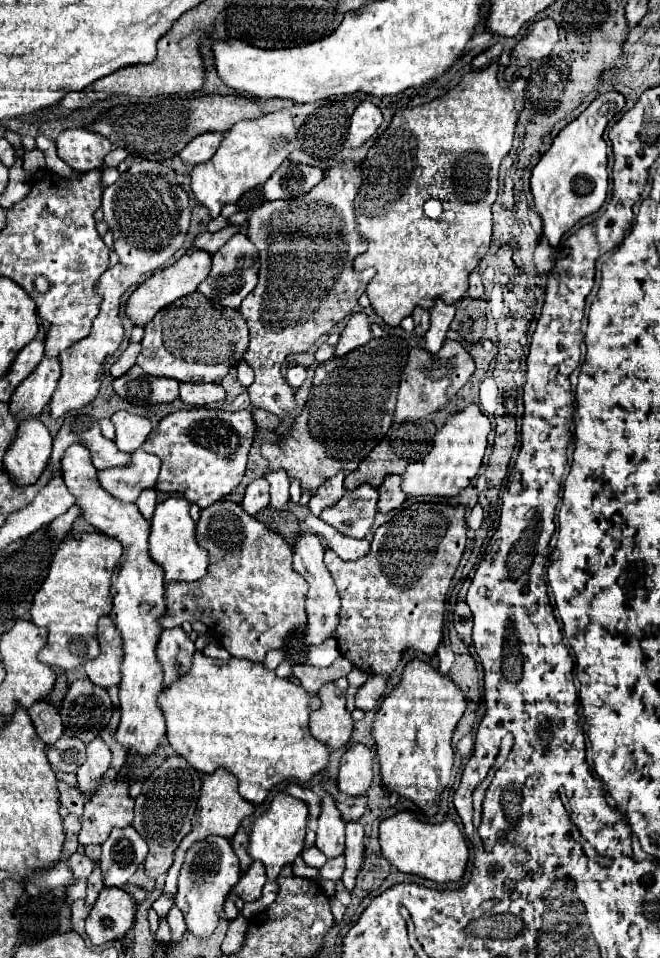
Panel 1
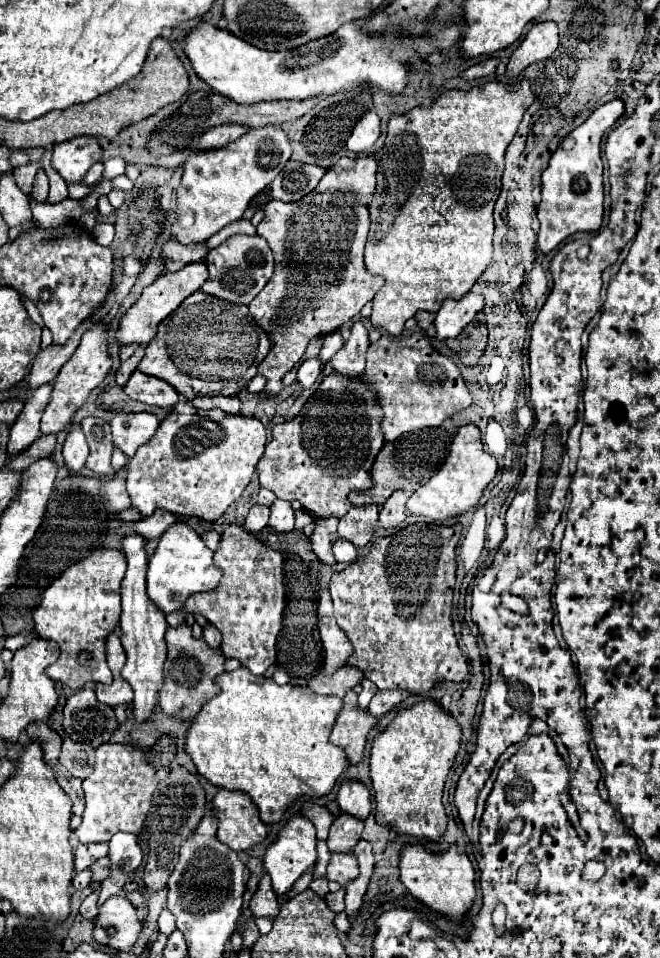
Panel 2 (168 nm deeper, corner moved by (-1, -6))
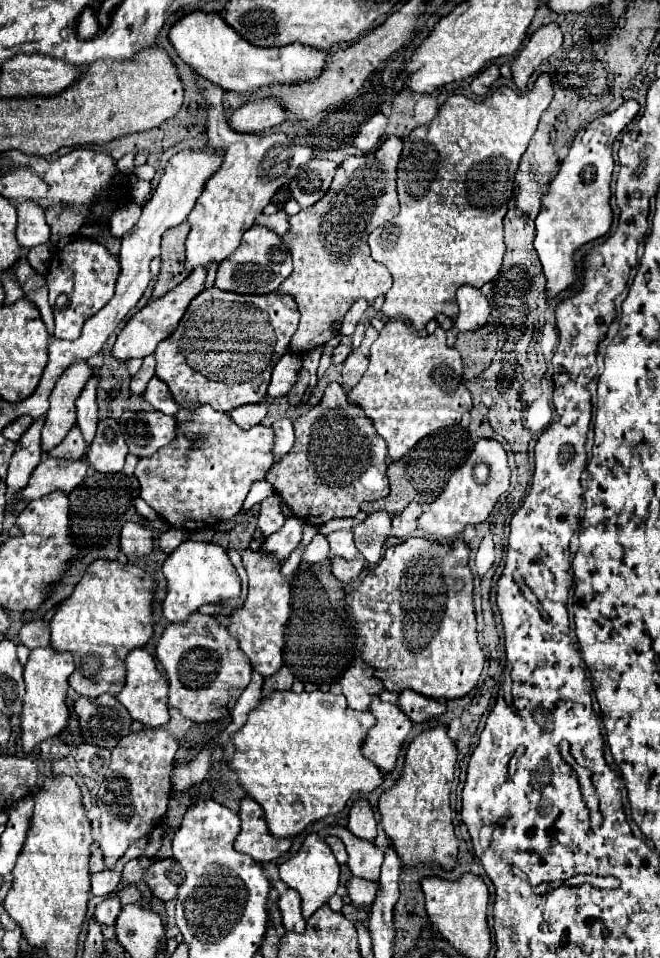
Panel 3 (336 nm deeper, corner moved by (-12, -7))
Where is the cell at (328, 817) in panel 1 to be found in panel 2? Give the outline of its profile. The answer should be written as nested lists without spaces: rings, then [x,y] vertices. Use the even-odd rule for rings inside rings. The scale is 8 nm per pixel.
[[[330,852],[330,862],[328,862],[328,880],[336,880],[338,884],[346,884],[348,880],[358,876],[358,862],[356,856],[350,852]]]

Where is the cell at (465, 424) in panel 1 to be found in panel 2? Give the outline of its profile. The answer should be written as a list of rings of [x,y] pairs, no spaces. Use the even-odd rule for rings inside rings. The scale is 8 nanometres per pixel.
[[[466,424],[466,426],[458,428],[456,436],[452,438],[444,464],[428,478],[428,482],[424,482],[418,490],[414,490],[410,494],[406,506],[408,506],[410,514],[428,516],[432,522],[442,522],[450,516],[458,516],[478,504],[482,490],[494,478],[496,470],[498,470],[498,462],[484,450],[478,426]]]

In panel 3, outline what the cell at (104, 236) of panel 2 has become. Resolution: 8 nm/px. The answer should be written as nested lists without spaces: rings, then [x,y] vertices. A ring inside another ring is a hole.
[[[129,203],[125,207],[119,207],[109,223],[113,237],[123,237],[137,223],[139,215],[141,215],[141,207],[137,203]]]

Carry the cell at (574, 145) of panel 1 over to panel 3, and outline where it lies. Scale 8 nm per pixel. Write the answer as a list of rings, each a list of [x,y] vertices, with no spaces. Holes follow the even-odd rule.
[[[627,101],[619,109],[609,115],[597,117],[587,127],[587,139],[583,133],[575,137],[569,155],[559,165],[559,173],[549,183],[549,189],[543,197],[541,213],[535,219],[537,235],[535,235],[535,251],[543,265],[545,275],[545,295],[547,299],[555,299],[559,293],[567,291],[575,281],[575,253],[589,241],[599,239],[609,233],[613,223],[613,211],[609,205],[611,199],[611,173],[613,173],[613,157],[611,145],[615,137],[629,125],[639,113],[637,101]]]

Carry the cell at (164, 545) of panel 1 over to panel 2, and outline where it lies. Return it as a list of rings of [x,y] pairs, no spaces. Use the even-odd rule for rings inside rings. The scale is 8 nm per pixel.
[[[174,522],[158,540],[154,554],[148,564],[148,594],[158,604],[164,614],[176,612],[182,608],[184,600],[202,590],[210,590],[218,584],[220,572],[212,564],[212,550],[204,544],[198,532],[194,532],[186,522]]]

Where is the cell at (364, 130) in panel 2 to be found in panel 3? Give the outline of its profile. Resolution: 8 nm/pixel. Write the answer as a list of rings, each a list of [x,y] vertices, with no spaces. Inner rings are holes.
[[[377,113],[373,115],[367,123],[361,125],[361,129],[357,131],[355,135],[355,147],[369,153],[381,139],[381,135],[385,133],[385,127],[387,127],[387,117],[383,113]]]

